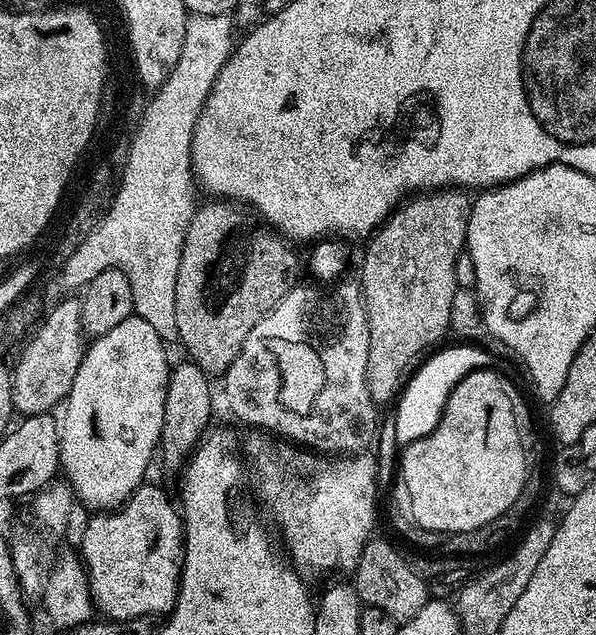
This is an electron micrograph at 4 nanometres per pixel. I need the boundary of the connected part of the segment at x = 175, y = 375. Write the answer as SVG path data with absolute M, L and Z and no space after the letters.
M183 359L179 366L172 368L167 382L167 394L161 418L161 457L171 469L182 470L195 446L203 440L211 421L211 385L209 375L190 359Z

